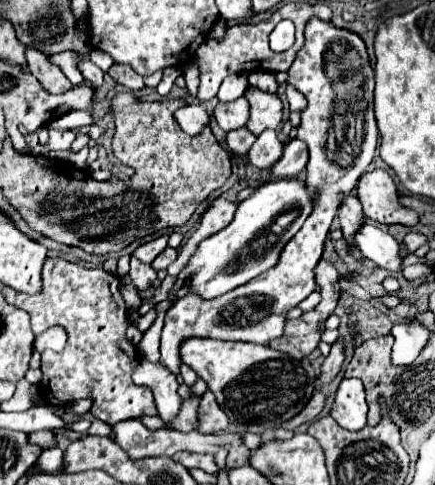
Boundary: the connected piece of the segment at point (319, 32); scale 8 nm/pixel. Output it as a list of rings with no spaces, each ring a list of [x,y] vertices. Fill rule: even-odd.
[[[310,21],[306,27],[306,45],[288,71],[288,83],[308,99],[308,109],[302,113],[302,123],[298,127],[298,139],[302,139],[310,149],[306,185],[312,193],[316,193],[314,213],[310,213],[302,229],[286,245],[274,269],[260,273],[254,277],[254,281],[216,299],[202,301],[200,297],[190,295],[178,299],[168,309],[160,341],[160,363],[166,365],[174,375],[180,373],[180,345],[186,339],[206,337],[268,345],[272,339],[284,335],[286,313],[316,289],[314,267],[322,255],[324,239],[338,205],[346,195],[352,193],[358,179],[366,173],[374,159],[378,141],[372,105],[374,73],[366,45],[356,33],[336,29],[326,21]]]

